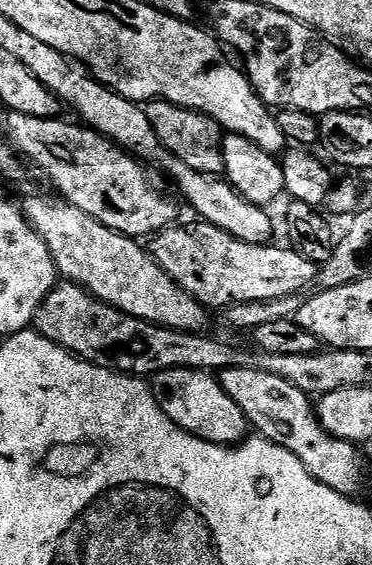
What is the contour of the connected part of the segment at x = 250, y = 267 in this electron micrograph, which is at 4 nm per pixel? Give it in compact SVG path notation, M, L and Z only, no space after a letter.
M202 222L194 223L187 224L184 228L172 226L155 233L149 240L149 255L178 288L188 292L193 299L198 300L208 309L222 310L230 303L265 302L286 296L299 296L308 291L306 288L310 284L316 283L317 266L309 262L309 258L297 254L291 248L286 246L271 248L272 246L267 244L246 244L217 226Z

